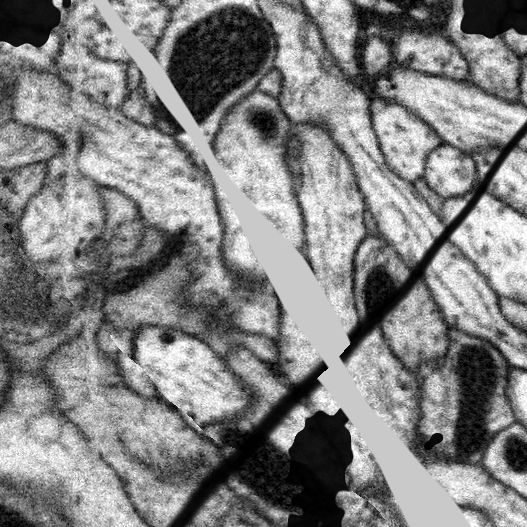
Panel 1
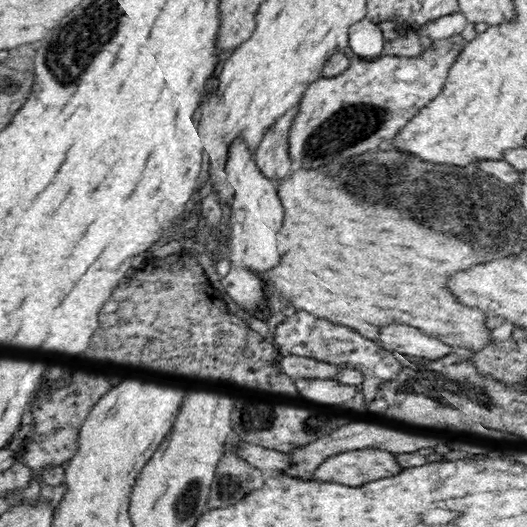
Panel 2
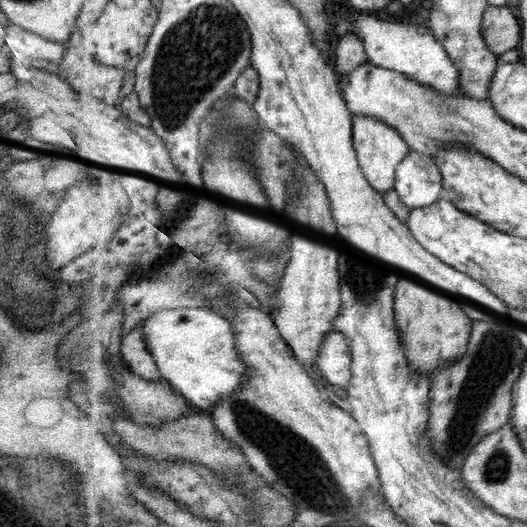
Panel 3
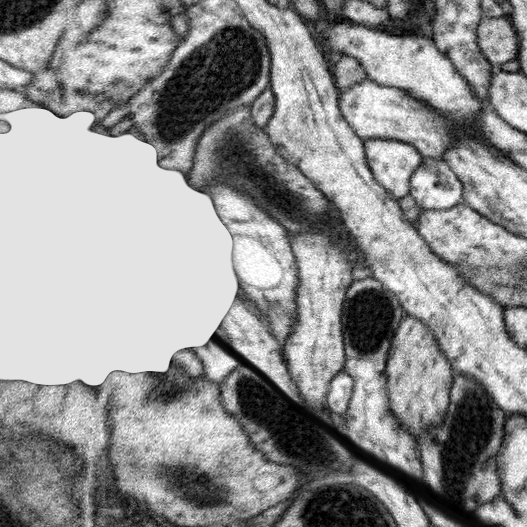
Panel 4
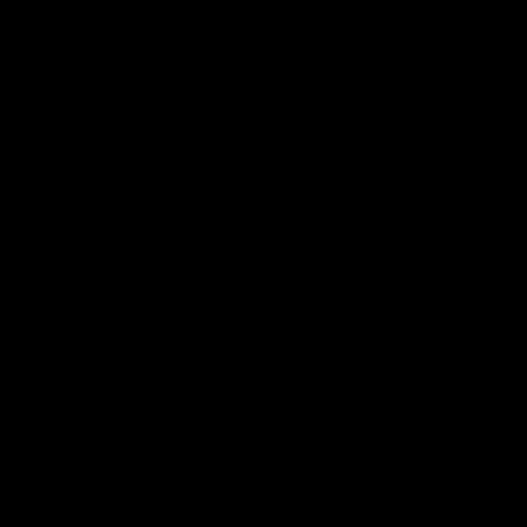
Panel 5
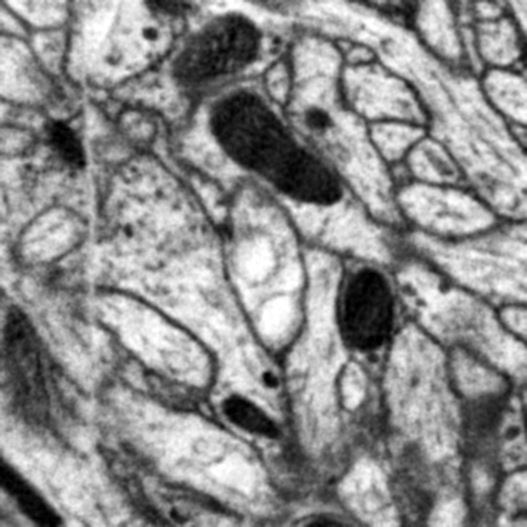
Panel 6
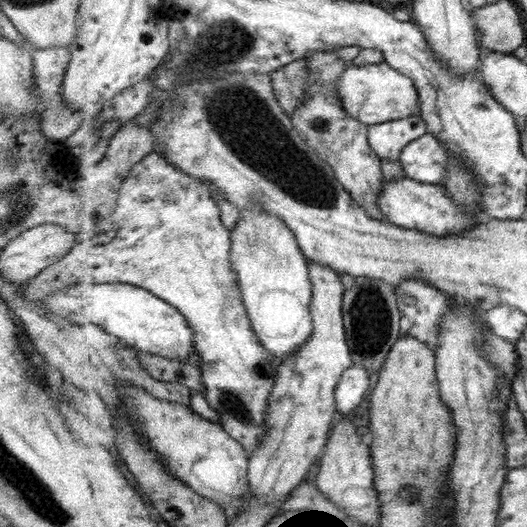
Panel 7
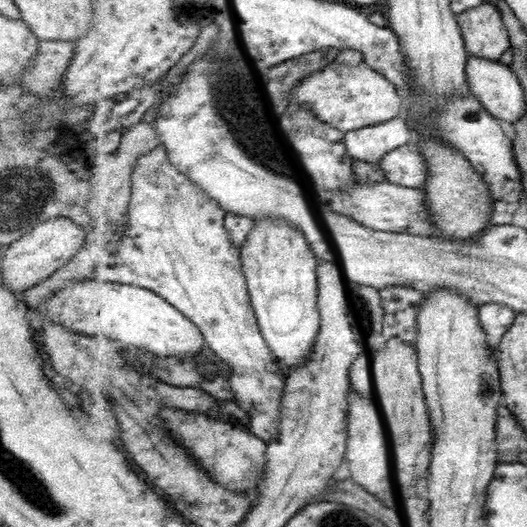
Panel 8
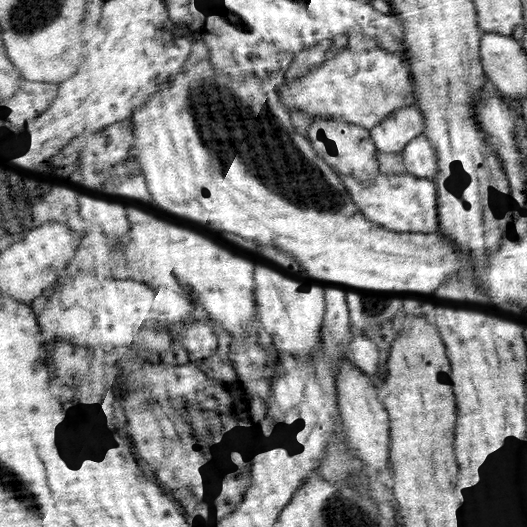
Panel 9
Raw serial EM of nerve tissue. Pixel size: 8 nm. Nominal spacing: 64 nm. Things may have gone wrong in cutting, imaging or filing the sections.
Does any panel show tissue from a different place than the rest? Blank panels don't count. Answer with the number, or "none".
2

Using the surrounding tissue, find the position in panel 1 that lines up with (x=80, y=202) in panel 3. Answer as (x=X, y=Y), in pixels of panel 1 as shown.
(x=42, y=218)

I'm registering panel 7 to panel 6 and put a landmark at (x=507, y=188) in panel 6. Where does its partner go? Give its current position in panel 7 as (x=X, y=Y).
(x=502, y=188)

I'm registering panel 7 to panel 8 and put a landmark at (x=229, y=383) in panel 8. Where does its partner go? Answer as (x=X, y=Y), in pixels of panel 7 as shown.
(x=208, y=379)

